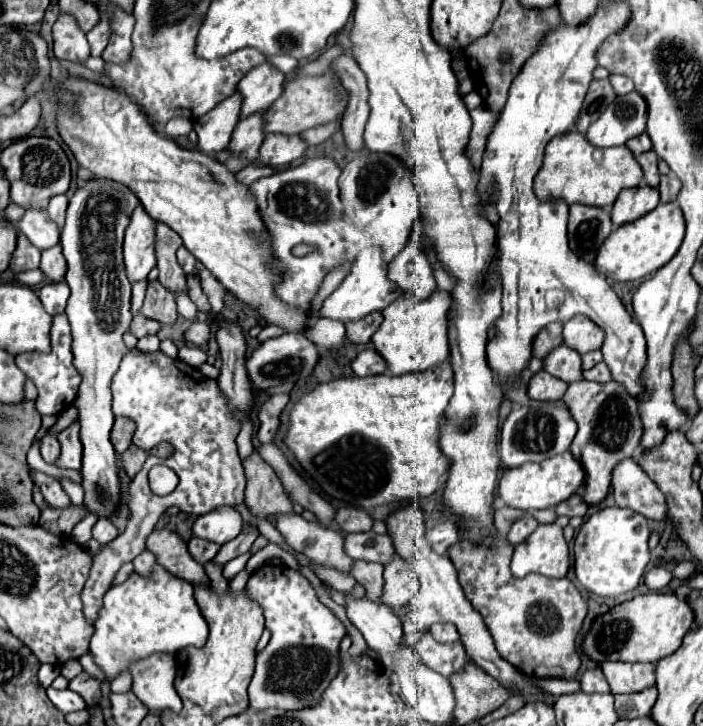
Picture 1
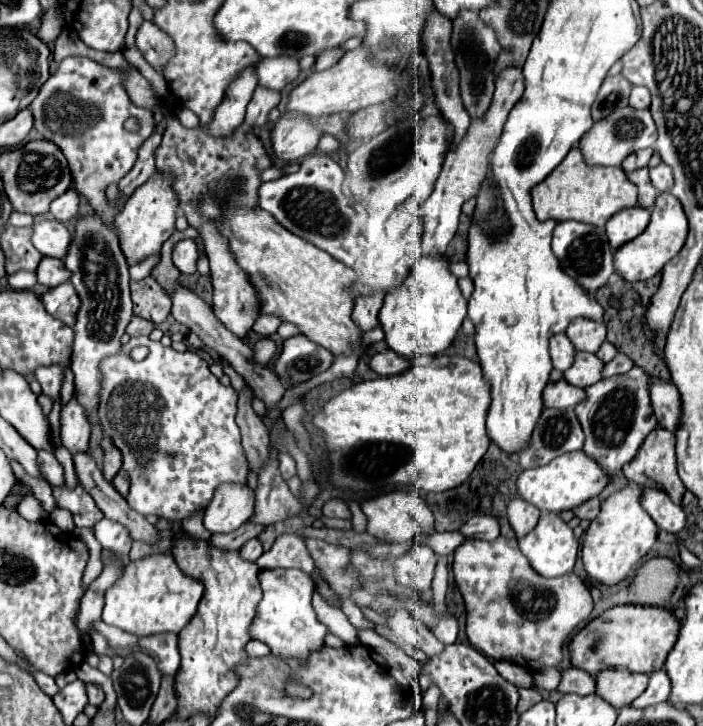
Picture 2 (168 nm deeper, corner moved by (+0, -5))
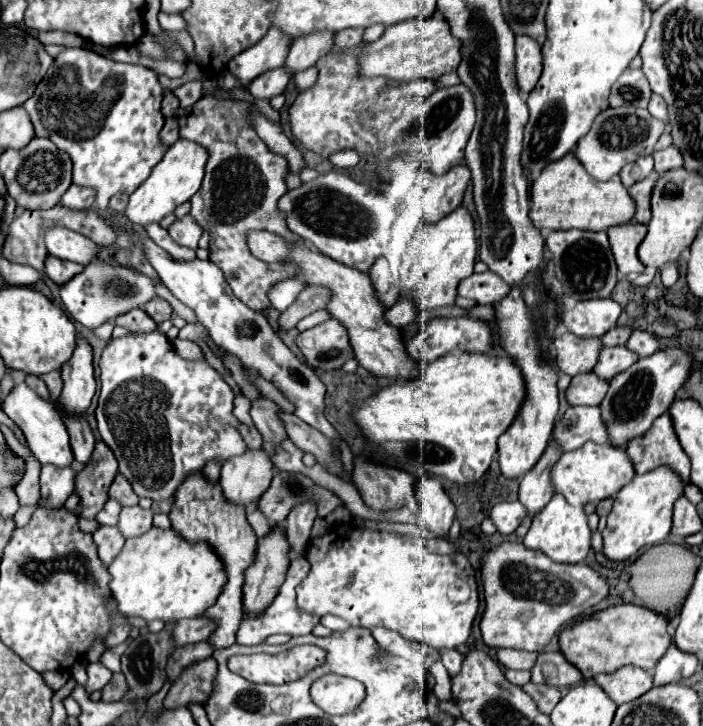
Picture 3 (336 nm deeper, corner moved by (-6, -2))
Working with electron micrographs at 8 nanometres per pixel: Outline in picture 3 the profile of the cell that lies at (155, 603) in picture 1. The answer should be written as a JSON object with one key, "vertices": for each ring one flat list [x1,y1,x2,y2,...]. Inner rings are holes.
{"vertices":[[152,527,148,533,144,533,140,537,128,539,126,545,122,547,120,555,108,567,108,573,112,575,110,589,112,589,112,595,114,595,122,615,140,617,144,621,160,619,164,623,200,617,216,601,216,597,222,591,224,579,226,579,224,567,222,567,218,555,214,555,214,551,210,551,206,547,206,543,192,545,192,543,186,543,178,533,174,533,174,529,162,531,156,527]]}

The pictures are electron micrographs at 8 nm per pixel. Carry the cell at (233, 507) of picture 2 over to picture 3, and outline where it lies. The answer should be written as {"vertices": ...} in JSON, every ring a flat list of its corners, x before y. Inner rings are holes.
{"vertices":[[248,449,244,455,228,459,222,465,220,475,224,499,232,505,242,507,258,501,260,495,264,495,264,491,270,487,272,469,274,465,272,461,268,461,268,455,262,449]]}

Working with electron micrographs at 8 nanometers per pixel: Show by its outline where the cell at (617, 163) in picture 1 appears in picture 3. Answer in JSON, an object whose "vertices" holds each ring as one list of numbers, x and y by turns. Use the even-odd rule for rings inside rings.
{"vertices":[[568,153,556,163,548,163,530,189,530,219,538,229,604,231,612,225,630,223,634,211,636,203,632,203,632,195,628,195,618,175,608,181,596,181,586,173,574,153]]}

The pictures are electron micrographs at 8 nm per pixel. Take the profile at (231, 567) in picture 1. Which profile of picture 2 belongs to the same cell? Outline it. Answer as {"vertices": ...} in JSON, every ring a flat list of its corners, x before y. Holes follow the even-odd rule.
{"vertices":[[252,538,252,540,248,540,244,546,242,546,242,558,246,558,246,560,256,560,264,550,262,550,262,542,258,540,258,538]]}

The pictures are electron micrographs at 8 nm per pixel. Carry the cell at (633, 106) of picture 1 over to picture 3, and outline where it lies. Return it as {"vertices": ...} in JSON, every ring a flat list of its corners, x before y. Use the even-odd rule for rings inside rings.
{"vertices":[[636,107,606,109,596,117,592,129,588,131,588,135,580,139,574,153,594,179,606,181,618,175,624,165,636,161,642,155,652,153,652,147,658,141,658,137,664,133,664,129,666,123,652,117,646,109,636,109]]}

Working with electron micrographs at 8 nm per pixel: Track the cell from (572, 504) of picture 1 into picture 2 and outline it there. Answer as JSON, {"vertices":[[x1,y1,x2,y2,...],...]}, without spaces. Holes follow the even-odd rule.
{"vertices":[[592,498,592,500,588,500,586,504,582,504,582,506,578,506,576,510,574,510,574,514,580,518,580,520,594,520,596,516,598,516,598,512,600,512,600,498]]}

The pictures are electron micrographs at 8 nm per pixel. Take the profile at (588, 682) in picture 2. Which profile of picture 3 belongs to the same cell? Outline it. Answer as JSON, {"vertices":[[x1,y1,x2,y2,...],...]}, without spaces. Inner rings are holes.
{"vertices":[[540,653,532,667,532,683,544,683,554,687,572,687,584,683,584,675,578,667,568,663,562,653]]}

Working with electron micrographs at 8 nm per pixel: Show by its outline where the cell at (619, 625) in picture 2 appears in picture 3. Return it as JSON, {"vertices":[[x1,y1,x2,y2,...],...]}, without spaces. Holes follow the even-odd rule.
{"vertices":[[622,603,598,611,590,617,568,625,560,633,560,647,564,657,576,667,580,667,586,679,594,679,600,673,612,673,624,665,634,665,652,671,656,663,664,657,672,643,668,635,668,619,652,609]]}

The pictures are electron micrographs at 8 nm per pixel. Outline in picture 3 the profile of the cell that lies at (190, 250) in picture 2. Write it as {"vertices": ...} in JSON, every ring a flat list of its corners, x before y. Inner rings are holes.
{"vertices":[[190,215,178,219,178,221,168,229,168,233,170,233,170,237,172,237,178,245,184,245,184,247,194,249,194,251,198,249,198,239,202,237,200,225,198,225]]}

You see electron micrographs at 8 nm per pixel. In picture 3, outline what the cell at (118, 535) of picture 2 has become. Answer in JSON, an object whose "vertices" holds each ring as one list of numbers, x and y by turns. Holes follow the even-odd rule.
{"vertices":[[140,505,122,507,116,527,124,535,124,539,140,537,140,535,144,535,144,533,148,533,152,529,152,517,154,517,154,513,142,509]]}

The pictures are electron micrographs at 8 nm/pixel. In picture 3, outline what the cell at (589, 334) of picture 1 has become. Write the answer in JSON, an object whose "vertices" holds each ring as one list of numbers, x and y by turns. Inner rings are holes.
{"vertices":[[614,299,578,301,572,309,562,313,566,329,578,337,602,339,618,321,620,305]]}

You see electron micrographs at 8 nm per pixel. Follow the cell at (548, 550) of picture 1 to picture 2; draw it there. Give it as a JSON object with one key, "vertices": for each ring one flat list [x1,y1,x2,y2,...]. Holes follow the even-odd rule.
{"vertices":[[554,512,542,514,538,526,522,536,522,540,518,540,518,546,522,550,522,554,526,554,526,558,530,558,530,564,534,566,534,570,538,570,538,574,552,578,552,576,562,576,572,572,574,564,576,564,576,556,578,556,578,538,574,536,572,528]]}

